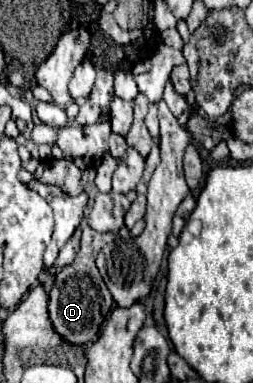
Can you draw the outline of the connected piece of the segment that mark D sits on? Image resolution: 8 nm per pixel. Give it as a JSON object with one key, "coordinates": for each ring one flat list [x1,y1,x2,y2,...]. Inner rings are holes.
{"coordinates":[[89,226,83,228,81,248,79,248,75,260,55,276,53,290,49,292,49,318,51,318,51,324,55,326,55,332,67,344,91,342,97,336,97,332,105,320,103,310,101,310,101,302,111,302,111,294,109,294,109,290,107,290,107,286,95,266,95,258,99,254,99,250,107,242,113,242,115,238,117,238,115,232,99,234]]}

